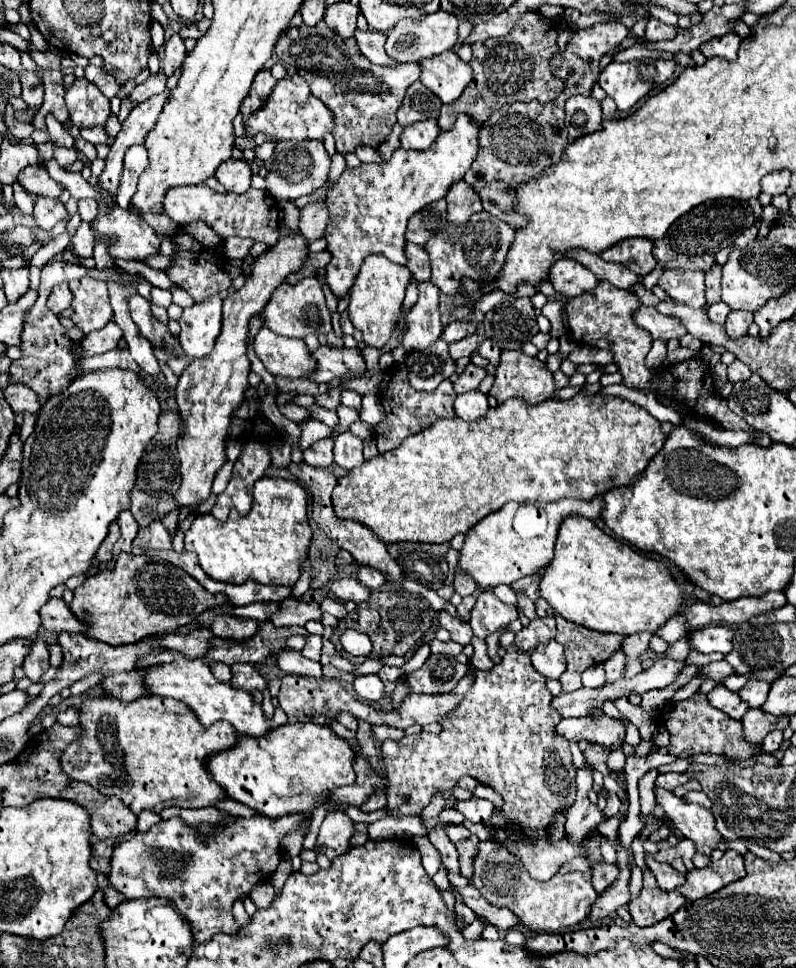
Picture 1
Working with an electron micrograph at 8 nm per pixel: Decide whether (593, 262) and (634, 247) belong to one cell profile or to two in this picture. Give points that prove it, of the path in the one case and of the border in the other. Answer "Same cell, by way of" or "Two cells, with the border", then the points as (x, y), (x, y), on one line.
Two cells, with the border (601, 255), (603, 260), (626, 266), (626, 269), (632, 270), (642, 279)

